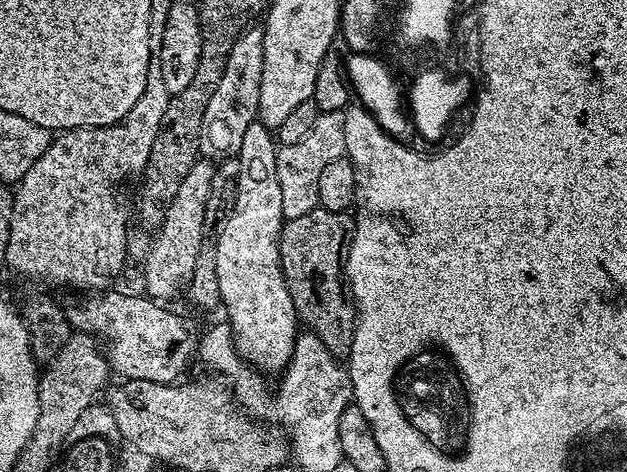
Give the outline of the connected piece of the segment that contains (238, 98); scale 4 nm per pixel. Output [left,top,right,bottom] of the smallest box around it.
[199,25,263,161]

